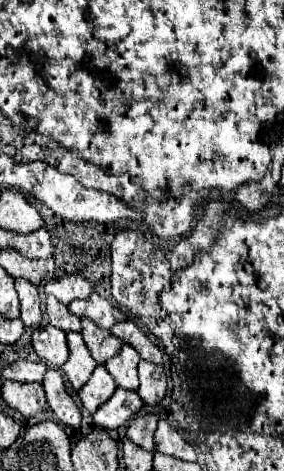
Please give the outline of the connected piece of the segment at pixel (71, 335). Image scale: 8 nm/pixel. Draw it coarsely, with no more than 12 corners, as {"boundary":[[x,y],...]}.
{"boundary":[[68,332],[70,358],[62,366],[74,390],[98,362],[80,332]]}

